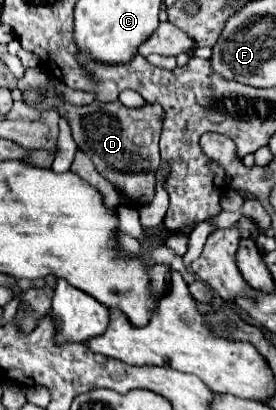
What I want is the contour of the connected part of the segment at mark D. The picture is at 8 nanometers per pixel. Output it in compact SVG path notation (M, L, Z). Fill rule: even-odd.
M36 67L28 69L24 77L16 85L22 93L28 89L36 89L42 93L42 99L36 103L36 109L50 109L56 107L64 119L70 121L72 135L76 145L88 153L98 167L98 173L108 179L116 189L122 191L128 199L138 203L142 207L144 203L152 201L156 193L156 171L158 171L158 139L162 132L162 121L164 121L164 111L158 104L146 104L138 109L124 107L120 101L114 103L100 103L94 101L90 105L72 105L58 97L58 91L50 85L46 71Z

